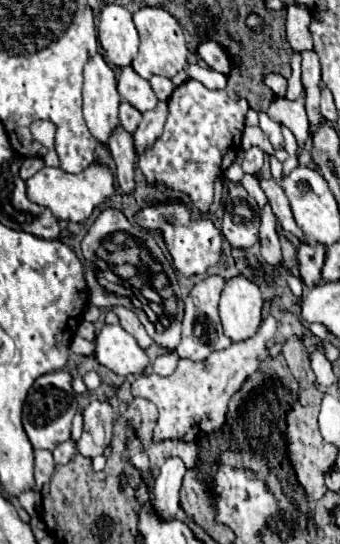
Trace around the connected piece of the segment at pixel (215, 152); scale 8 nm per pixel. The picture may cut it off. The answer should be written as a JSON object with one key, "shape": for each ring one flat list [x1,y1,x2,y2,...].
{"shape":[[187,80,181,86,173,90,173,94,167,100,167,122,161,138,147,148,139,156,139,168,143,176,147,178,149,186,161,186,163,190,171,192,181,192,187,202,199,210,201,214,207,214,211,202,213,202,213,186,219,176,235,162,239,146,241,146,241,134,243,134,243,124,245,124,245,114,249,110,247,100,233,100,225,90,209,90,205,88,199,80]]}

